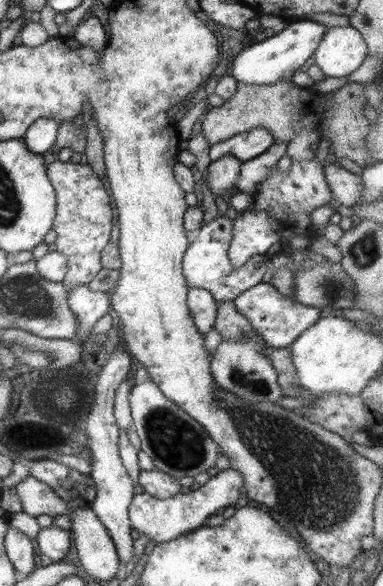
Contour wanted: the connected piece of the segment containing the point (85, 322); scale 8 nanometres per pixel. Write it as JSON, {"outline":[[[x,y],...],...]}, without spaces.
{"outline":[[[88,284],[77,285],[67,293],[67,304],[78,322],[74,339],[86,341],[94,323],[108,311],[109,294],[92,291]]]}

